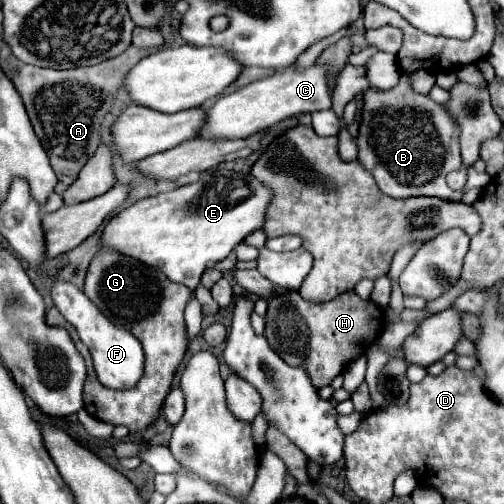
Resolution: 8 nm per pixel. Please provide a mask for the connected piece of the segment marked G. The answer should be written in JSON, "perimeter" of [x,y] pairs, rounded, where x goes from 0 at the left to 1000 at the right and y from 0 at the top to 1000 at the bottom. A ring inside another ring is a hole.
{"perimeter":[[[202,496],[175,532],[167,583],[230,643],[254,651],[286,690],[286,746],[274,754],[274,762],[258,774],[218,774],[202,766],[190,750],[179,698],[171,690],[159,690],[159,671],[151,663],[151,651],[139,647],[131,635],[123,635],[123,623],[111,607],[103,607],[91,619],[95,643],[127,647],[135,651],[155,698],[171,714],[175,750],[167,762],[167,806],[179,825],[222,837],[222,841],[246,841],[258,849],[258,857],[290,849],[298,837],[313,829],[313,817],[325,802],[329,782],[337,778],[341,750],[365,710],[369,698],[369,643],[365,643],[365,611],[381,591],[381,575],[361,563],[333,560],[325,544],[313,544],[313,536],[302,536],[298,528],[286,528],[282,520],[270,520],[262,512],[246,512],[222,496]]]}

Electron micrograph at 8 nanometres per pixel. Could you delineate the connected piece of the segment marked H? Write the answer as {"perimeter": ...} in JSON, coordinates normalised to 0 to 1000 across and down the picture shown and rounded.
{"perimeter":[[[575,575],[556,583],[532,603],[532,623],[528,623],[528,659],[524,667],[532,671],[532,683],[540,694],[571,722],[571,726],[603,726],[611,738],[619,766],[639,770],[651,766],[655,754],[671,742],[679,742],[679,726],[690,718],[714,710],[726,702],[726,694],[754,671],[754,659],[762,655],[762,615],[742,603],[738,595],[714,591],[706,579],[683,579],[667,587],[655,599],[615,599],[595,587],[595,579]]]}

